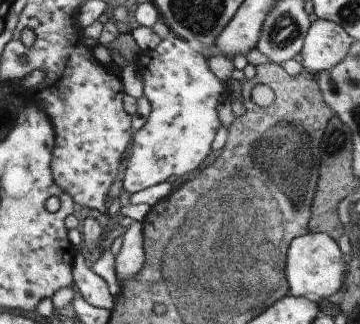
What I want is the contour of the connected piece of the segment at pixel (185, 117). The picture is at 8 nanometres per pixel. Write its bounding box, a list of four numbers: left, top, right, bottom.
[123,35,228,194]

